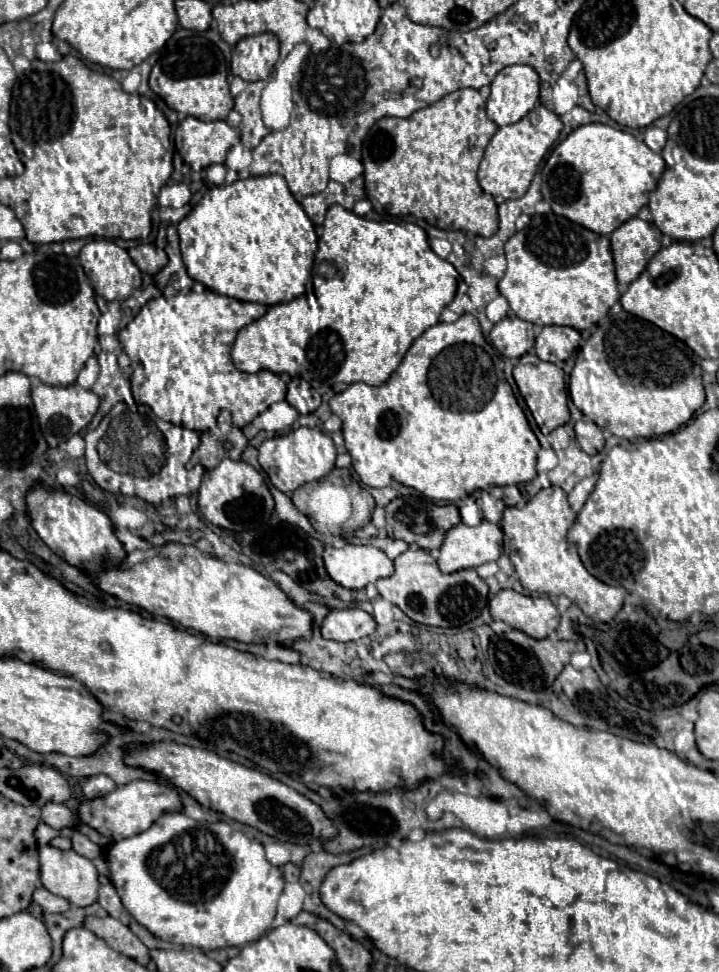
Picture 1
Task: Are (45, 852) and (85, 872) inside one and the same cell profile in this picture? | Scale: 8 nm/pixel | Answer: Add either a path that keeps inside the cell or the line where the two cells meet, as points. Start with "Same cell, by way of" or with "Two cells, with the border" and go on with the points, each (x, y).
Same cell, by way of (64, 862), (77, 859)

